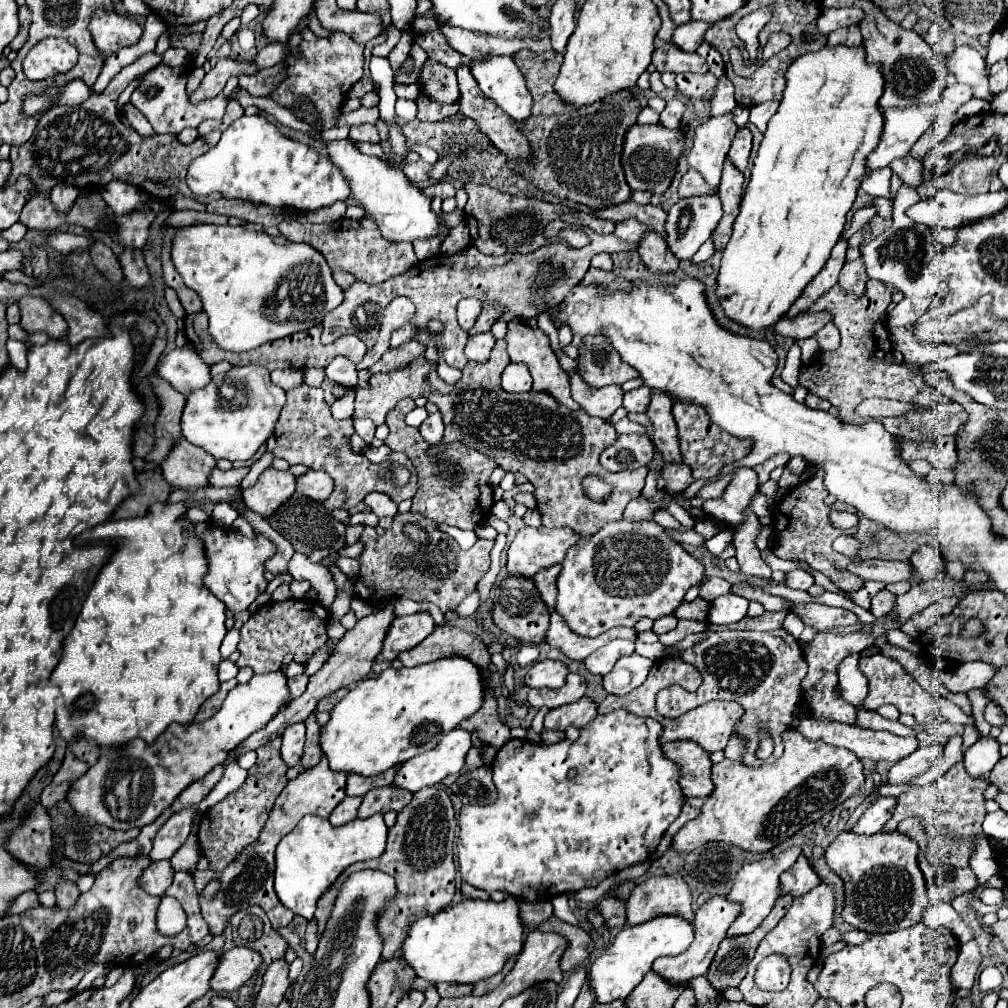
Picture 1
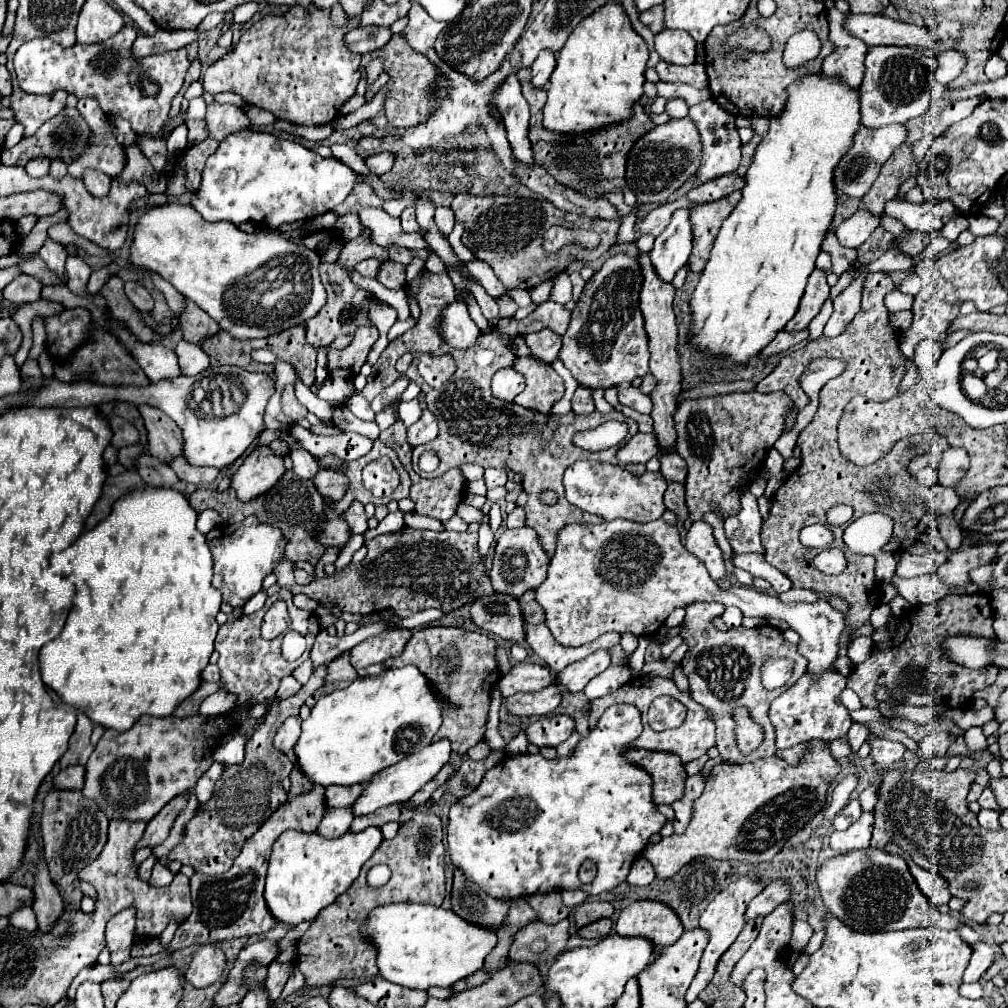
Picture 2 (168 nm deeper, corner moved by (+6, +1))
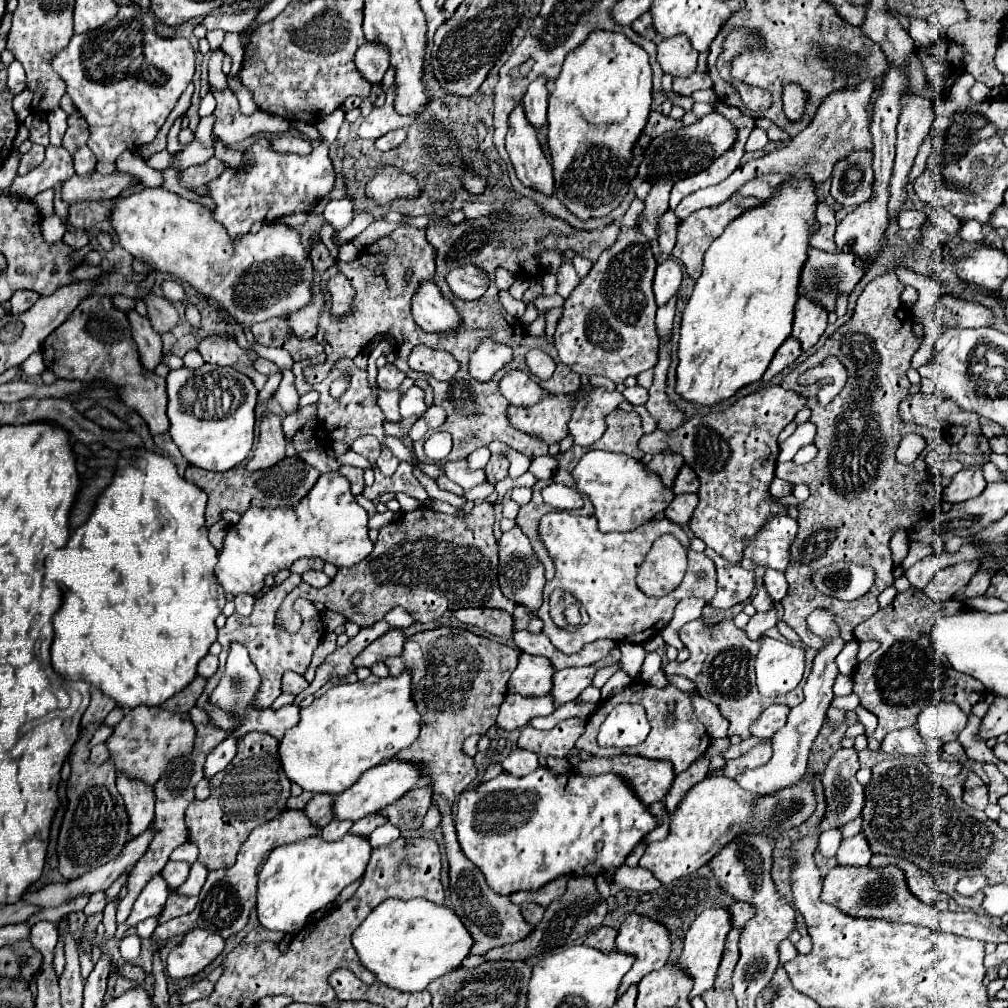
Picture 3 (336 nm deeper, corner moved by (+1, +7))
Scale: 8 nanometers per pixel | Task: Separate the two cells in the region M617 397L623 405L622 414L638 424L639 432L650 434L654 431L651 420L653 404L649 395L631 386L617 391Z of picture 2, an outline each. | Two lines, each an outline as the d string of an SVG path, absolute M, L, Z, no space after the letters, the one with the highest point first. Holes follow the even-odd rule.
M631 386L623 389L623 391L619 390L617 391L617 397L623 406L630 407L638 413L651 414L653 408L651 397L644 394L640 389Z
M625 406L621 408L621 412L624 416L633 419L633 421L638 424L639 432L650 434L654 431L651 414L646 415L643 413L638 413L638 411Z

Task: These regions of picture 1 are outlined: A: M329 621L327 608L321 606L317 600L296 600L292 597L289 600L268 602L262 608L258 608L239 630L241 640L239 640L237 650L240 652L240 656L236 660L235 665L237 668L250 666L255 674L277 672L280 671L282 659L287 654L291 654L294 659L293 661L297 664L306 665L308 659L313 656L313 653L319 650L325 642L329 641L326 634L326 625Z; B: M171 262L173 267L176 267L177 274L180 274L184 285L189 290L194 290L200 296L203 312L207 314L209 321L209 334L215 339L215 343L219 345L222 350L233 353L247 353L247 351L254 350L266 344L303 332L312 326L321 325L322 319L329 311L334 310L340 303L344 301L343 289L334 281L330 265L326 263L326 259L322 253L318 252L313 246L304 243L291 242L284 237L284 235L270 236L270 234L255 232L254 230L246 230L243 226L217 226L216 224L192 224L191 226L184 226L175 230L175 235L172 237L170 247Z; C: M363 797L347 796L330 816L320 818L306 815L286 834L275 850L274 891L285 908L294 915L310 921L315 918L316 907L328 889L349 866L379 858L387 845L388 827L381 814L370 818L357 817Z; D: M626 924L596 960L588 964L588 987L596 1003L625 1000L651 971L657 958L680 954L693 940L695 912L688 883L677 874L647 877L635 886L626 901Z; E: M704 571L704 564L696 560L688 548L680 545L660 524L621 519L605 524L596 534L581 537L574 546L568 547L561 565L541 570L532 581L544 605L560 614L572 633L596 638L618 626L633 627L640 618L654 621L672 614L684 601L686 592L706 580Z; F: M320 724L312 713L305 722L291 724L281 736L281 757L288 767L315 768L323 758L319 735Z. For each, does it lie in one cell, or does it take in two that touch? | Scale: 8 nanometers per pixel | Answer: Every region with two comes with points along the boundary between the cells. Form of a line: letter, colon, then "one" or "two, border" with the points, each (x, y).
A: one
B: one
C: two, border (356, 816), (351, 822), (338, 826), (333, 825), (326, 819)
D: two, border (692, 923), (680, 916), (669, 914), (655, 917), (638, 925), (625, 926)
E: two, border (561, 565), (556, 579), (555, 610)
F: two, border (305, 722), (304, 745), (299, 766)

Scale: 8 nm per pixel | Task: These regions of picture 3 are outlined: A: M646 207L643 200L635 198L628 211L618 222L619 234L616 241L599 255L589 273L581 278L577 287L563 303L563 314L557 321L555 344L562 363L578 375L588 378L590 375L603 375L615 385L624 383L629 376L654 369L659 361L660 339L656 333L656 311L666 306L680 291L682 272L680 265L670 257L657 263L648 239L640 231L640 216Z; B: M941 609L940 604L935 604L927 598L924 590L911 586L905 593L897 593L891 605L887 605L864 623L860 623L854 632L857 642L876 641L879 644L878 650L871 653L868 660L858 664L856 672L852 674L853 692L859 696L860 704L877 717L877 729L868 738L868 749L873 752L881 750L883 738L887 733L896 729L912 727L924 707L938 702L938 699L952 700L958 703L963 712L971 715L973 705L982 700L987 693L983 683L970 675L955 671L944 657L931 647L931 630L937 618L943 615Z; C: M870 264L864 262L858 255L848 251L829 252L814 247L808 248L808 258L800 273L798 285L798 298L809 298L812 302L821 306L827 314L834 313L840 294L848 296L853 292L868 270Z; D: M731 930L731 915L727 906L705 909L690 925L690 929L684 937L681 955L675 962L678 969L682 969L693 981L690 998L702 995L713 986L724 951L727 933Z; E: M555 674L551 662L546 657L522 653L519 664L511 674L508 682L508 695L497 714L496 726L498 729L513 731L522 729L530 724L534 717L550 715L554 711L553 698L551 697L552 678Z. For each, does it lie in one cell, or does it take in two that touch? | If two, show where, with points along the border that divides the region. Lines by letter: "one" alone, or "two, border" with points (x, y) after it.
A: two, border (658, 263), (652, 282), (654, 303), (658, 307)
B: one
C: one
D: one
E: two, border (508, 693), (512, 692), (523, 696), (544, 696), (549, 694)

